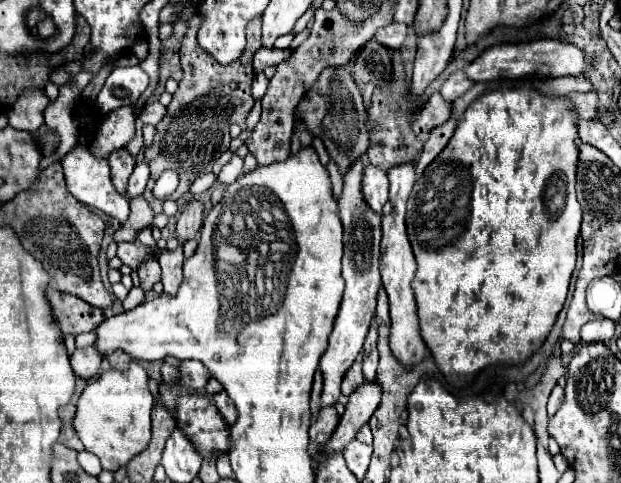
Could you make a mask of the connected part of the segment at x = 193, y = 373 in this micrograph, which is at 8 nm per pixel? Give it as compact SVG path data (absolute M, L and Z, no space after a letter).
M183 360L179 366L179 386L187 386L193 390L203 390L207 380L209 380L209 372L207 368L203 368L203 364L199 364L199 360Z

